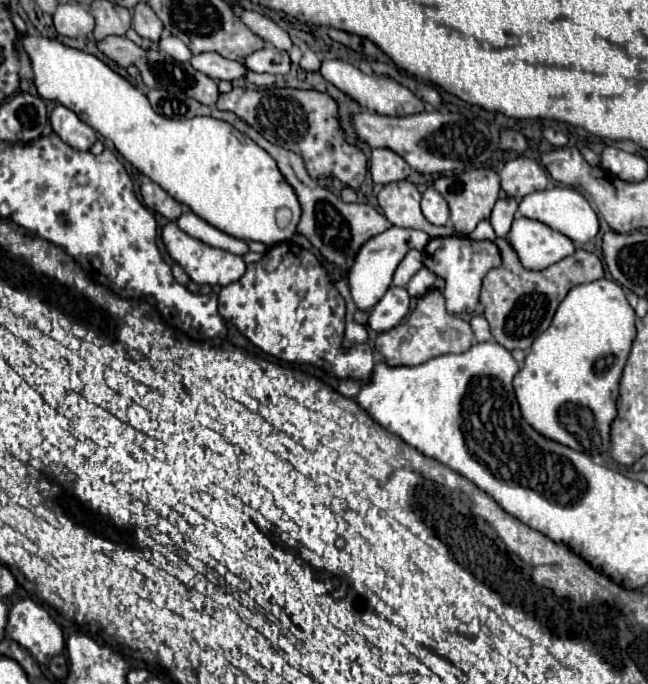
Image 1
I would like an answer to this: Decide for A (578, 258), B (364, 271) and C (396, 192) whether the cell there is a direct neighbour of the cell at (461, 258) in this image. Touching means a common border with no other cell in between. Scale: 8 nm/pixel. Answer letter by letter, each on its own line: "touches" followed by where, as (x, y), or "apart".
A: touches (488, 271)
B: touches (425, 245)
C: touches (442, 236)

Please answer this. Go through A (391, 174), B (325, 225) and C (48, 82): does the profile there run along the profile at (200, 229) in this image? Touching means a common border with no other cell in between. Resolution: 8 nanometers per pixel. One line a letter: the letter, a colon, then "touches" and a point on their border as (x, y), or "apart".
A: apart
B: apart
C: touches (214, 225)

